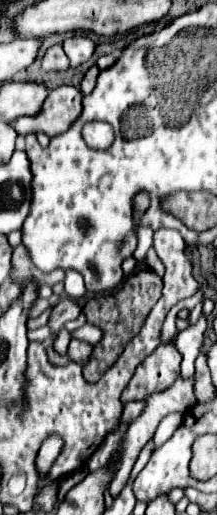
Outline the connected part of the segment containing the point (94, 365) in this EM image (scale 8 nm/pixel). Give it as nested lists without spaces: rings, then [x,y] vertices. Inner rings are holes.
[[[141,269],[135,275],[125,279],[125,285],[121,287],[121,291],[117,291],[111,297],[91,297],[87,299],[87,303],[83,305],[83,313],[91,315],[93,313],[93,325],[99,325],[103,329],[103,339],[101,343],[95,347],[91,359],[87,365],[83,365],[83,377],[89,383],[95,383],[103,377],[103,373],[107,369],[113,367],[113,363],[119,359],[121,349],[125,349],[125,345],[139,333],[139,329],[145,323],[147,313],[153,309],[153,305],[157,303],[157,299],[161,297],[161,289],[163,289],[163,281],[161,277],[157,277],[157,273],[149,271],[149,269]]]

